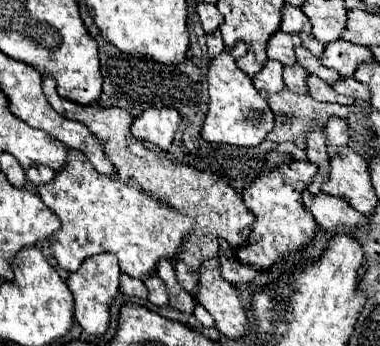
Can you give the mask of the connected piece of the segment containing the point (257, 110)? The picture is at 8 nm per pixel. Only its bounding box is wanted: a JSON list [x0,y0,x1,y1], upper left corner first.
[201,42,275,146]

